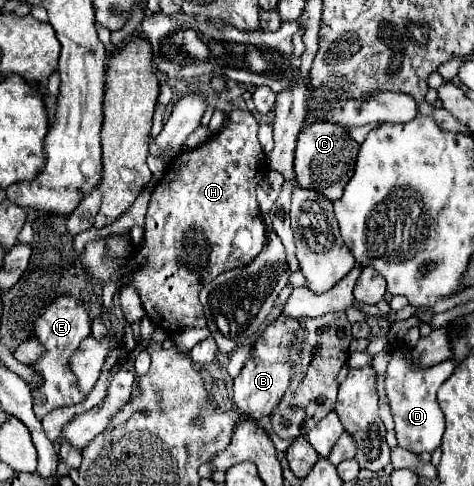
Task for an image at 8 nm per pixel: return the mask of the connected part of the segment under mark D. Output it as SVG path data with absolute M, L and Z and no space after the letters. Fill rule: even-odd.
M394 346L384 384L386 384L386 394L390 398L390 408L392 408L392 418L396 424L396 438L400 448L410 450L414 454L420 454L420 452L432 454L440 446L440 440L444 434L444 414L438 406L436 392L448 380L454 368L456 368L454 360L446 360L430 368L420 368L412 362L410 348Z

